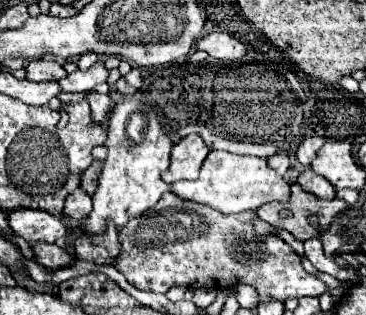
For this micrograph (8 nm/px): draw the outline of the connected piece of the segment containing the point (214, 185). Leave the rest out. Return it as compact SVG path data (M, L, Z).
M210 150L200 168L198 180L174 182L170 184L170 192L180 196L182 200L210 206L222 214L236 214L246 210L258 210L258 206L272 200L286 200L290 196L290 182L278 176L276 170L268 166L266 158L240 156L224 150Z

